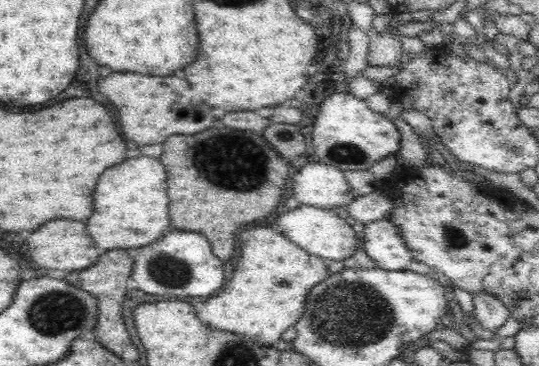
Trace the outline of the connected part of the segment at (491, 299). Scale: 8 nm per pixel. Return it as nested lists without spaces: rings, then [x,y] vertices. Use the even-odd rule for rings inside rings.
[[[478,292],[472,296],[475,318],[482,328],[496,331],[511,318],[508,308],[493,294]]]

